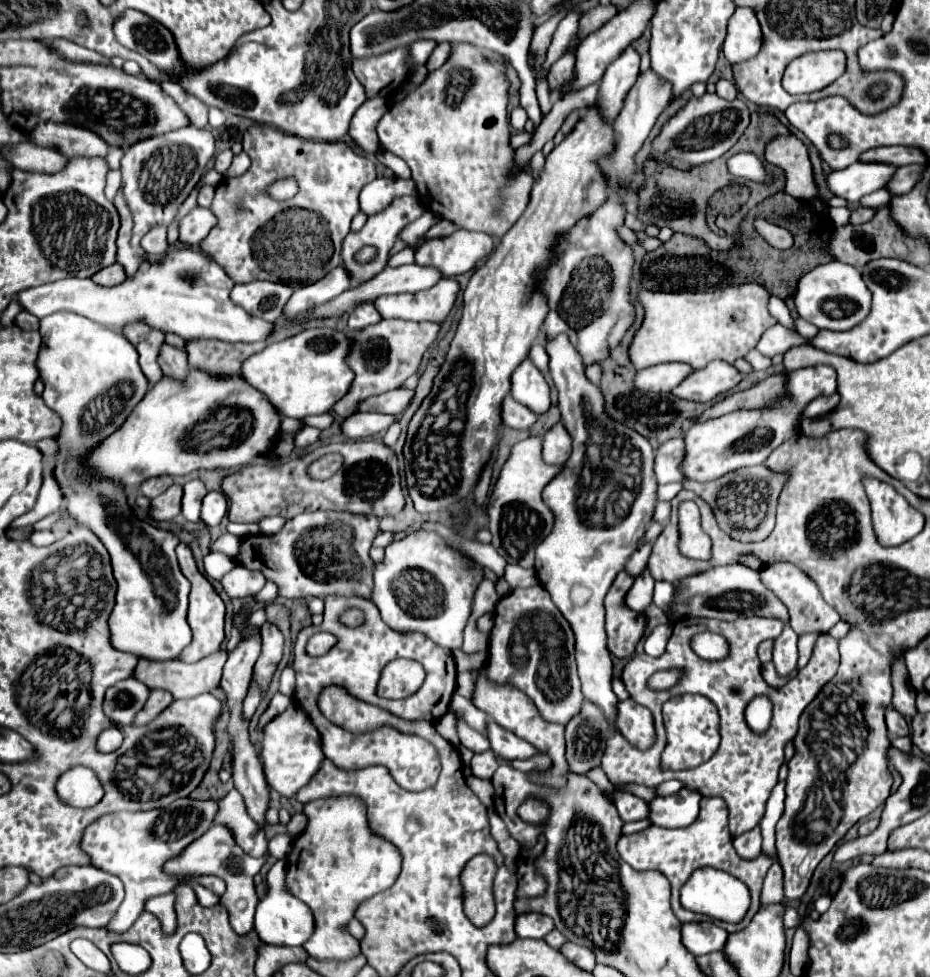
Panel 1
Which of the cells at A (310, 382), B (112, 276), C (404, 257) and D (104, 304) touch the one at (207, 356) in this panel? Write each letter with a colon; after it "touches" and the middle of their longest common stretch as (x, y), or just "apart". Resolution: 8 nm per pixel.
A: touches (252, 355)
B: apart
C: apart
D: touches (226, 341)

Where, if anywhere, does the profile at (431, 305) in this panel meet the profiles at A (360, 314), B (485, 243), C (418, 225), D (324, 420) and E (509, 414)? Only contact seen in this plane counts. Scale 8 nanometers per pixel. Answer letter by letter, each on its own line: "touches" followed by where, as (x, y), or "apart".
A: touches (377, 311)
B: touches (449, 277)
C: apart
D: apart
E: apart

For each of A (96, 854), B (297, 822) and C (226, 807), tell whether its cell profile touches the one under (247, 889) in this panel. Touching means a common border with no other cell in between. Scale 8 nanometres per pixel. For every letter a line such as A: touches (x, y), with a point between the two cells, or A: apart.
A: touches (181, 853)
B: apart
C: touches (237, 842)

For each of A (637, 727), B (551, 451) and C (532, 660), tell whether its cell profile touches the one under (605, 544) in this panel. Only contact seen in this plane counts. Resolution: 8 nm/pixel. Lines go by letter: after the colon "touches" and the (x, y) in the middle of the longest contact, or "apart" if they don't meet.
A: touches (617, 715)
B: touches (571, 439)
C: touches (573, 633)

